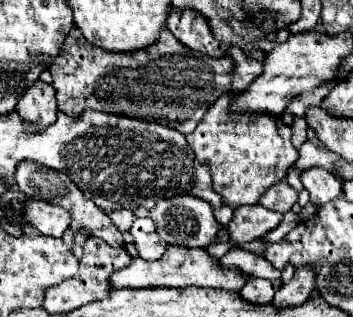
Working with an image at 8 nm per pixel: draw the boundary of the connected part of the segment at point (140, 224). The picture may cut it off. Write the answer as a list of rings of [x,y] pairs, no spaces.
[[[149,217],[145,219],[135,219],[129,233],[133,235],[133,243],[139,251],[141,259],[157,259],[161,253],[165,253],[165,241],[157,235],[153,221]]]

